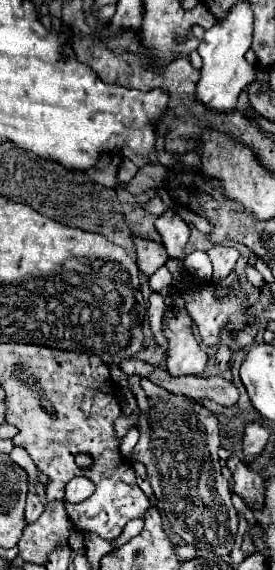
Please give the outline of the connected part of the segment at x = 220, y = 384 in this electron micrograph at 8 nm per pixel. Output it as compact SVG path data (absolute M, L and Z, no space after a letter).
M155 368L155 372L149 378L157 386L173 392L173 394L183 394L189 398L209 398L221 406L235 406L239 392L233 386L233 382L221 378L221 376L211 376L211 378L199 378L199 376L179 376L173 378L169 376L167 370Z

